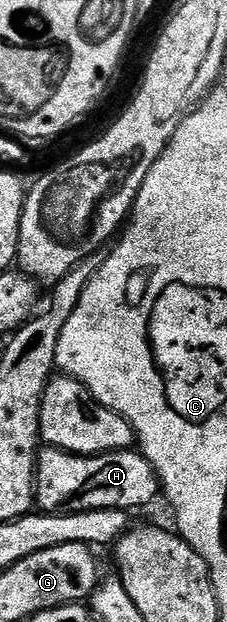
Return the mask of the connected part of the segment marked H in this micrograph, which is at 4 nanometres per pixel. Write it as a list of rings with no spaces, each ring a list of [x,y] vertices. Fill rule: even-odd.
[[[45,447],[36,458],[36,499],[40,512],[89,512],[103,508],[144,508],[161,495],[154,466],[139,451],[79,456]]]

